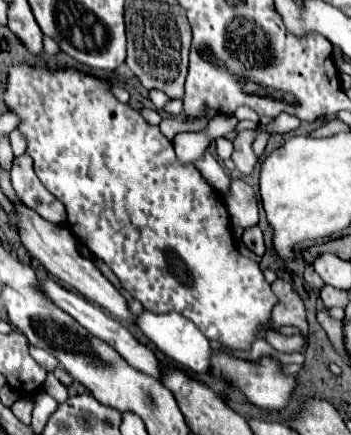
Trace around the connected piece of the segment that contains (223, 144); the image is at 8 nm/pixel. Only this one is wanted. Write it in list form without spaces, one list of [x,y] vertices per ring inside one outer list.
[[[219,137],[217,138],[217,141],[215,141],[215,144],[216,144],[216,153],[219,156],[219,158],[225,161],[226,159],[229,159],[231,157],[233,152],[232,141],[226,139],[225,137]]]

